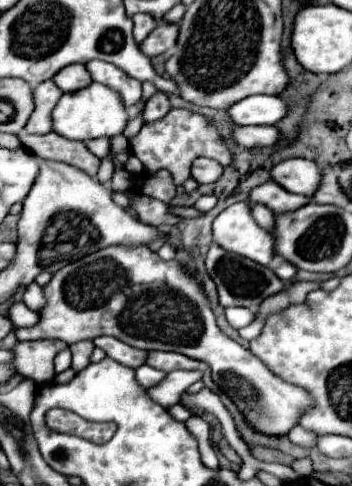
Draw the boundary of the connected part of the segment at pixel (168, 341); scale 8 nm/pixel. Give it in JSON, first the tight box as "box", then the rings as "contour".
{"box":[16,245,314,437],"contour":[[[112,245],[96,253],[90,253],[74,263],[68,263],[66,267],[54,273],[52,281],[44,287],[44,295],[48,303],[40,313],[40,323],[30,329],[26,327],[16,329],[18,341],[60,339],[66,345],[72,345],[82,339],[112,335],[136,349],[176,351],[190,359],[204,361],[212,369],[212,381],[220,387],[222,393],[226,393],[232,399],[232,403],[244,415],[246,423],[254,431],[270,437],[288,437],[290,429],[298,425],[300,417],[314,407],[314,399],[304,387],[282,381],[256,355],[252,355],[248,349],[244,349],[240,343],[236,343],[218,329],[202,279],[194,271],[182,267],[182,263],[178,263],[176,259],[172,261],[160,259],[148,247],[134,249],[126,245]]]}

